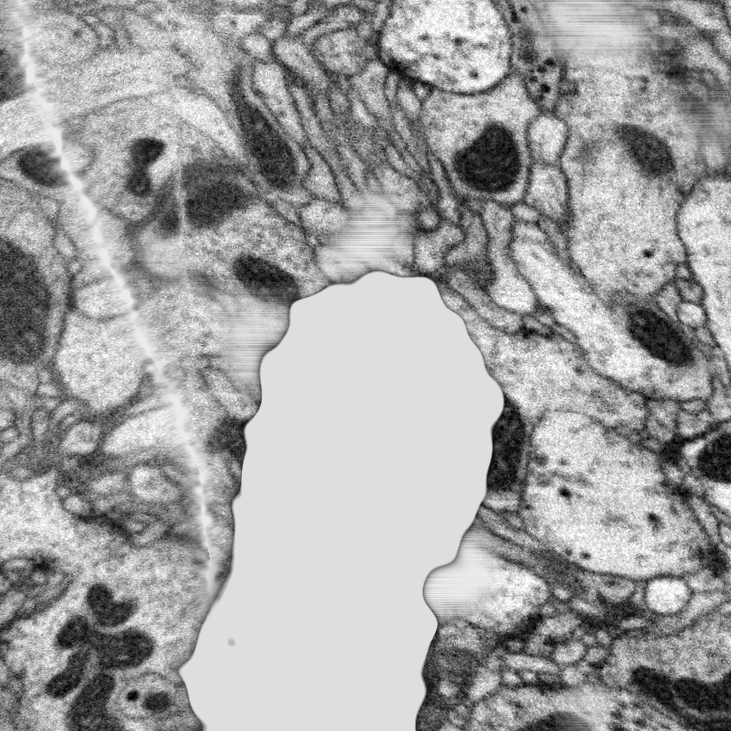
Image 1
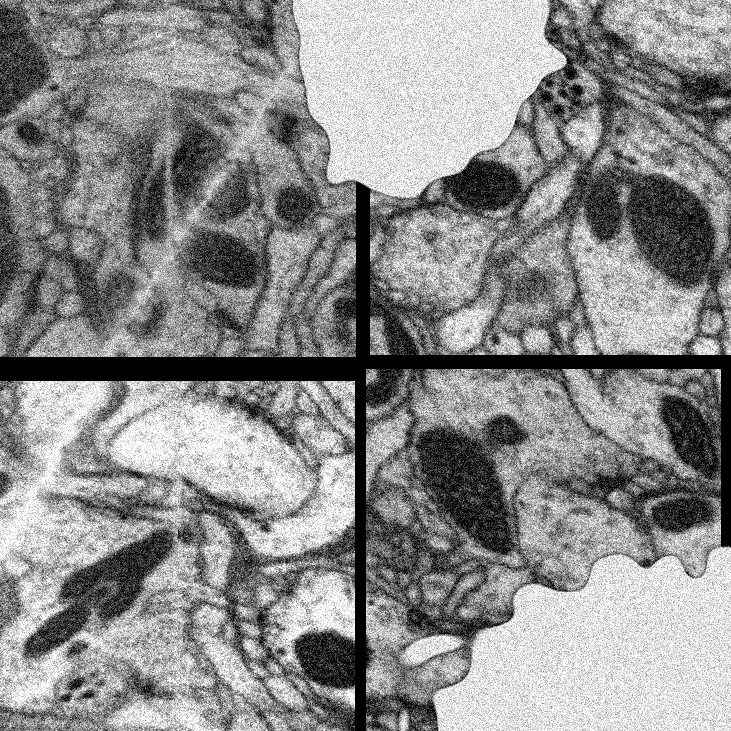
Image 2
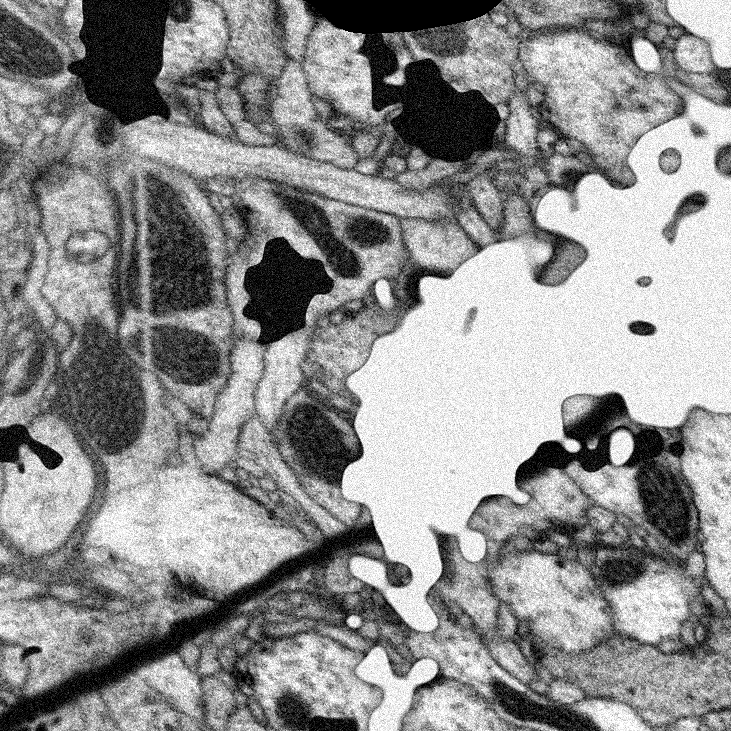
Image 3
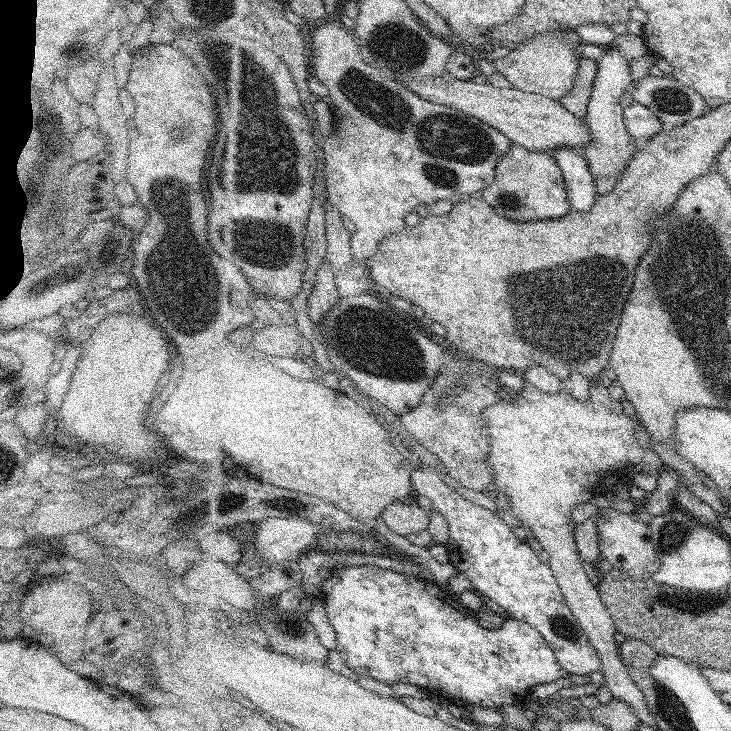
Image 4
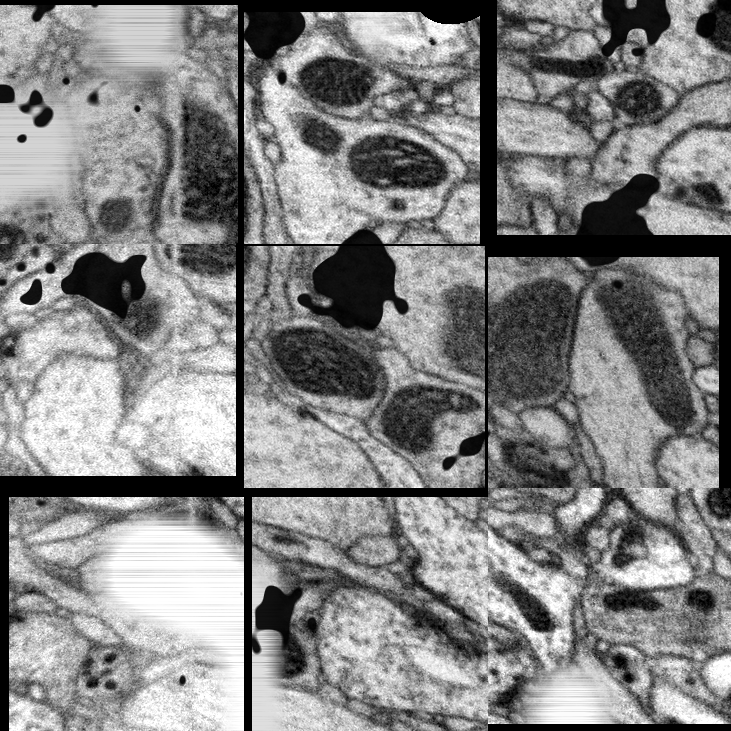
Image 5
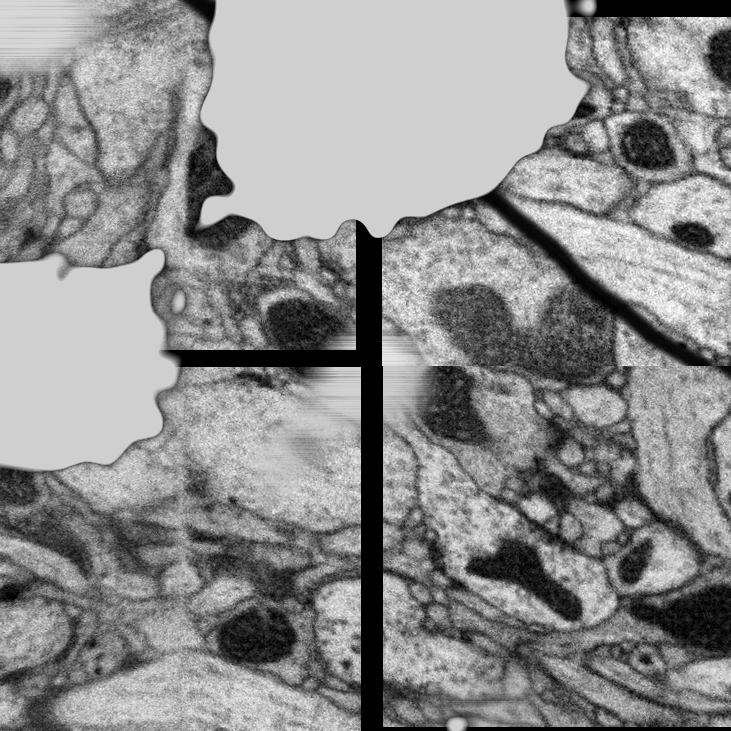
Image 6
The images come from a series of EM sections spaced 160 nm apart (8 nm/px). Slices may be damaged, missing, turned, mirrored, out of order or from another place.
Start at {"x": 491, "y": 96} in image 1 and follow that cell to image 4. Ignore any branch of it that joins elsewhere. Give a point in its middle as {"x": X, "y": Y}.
{"x": 530, "y": 187}

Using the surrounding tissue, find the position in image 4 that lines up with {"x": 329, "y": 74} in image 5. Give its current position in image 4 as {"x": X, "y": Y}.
{"x": 389, "y": 45}

